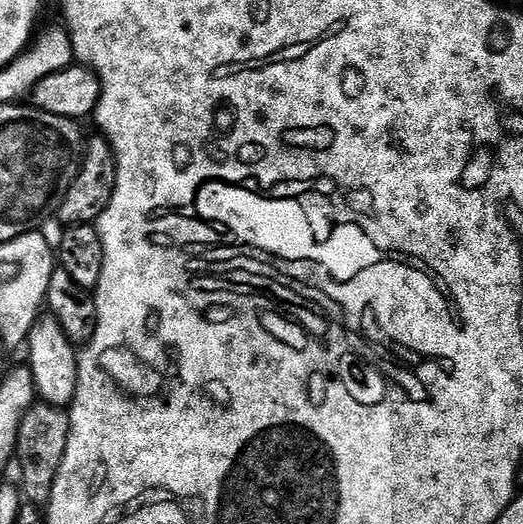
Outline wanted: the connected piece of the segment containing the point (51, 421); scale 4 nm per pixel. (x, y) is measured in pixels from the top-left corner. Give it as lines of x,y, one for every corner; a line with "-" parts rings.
35,403
25,412
18,431
16,456
21,467
23,483
21,489
24,498
32,506
45,507
51,502
53,481
64,461
68,439
71,435
70,414
60,406

